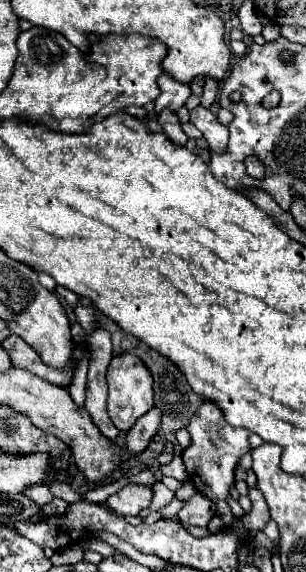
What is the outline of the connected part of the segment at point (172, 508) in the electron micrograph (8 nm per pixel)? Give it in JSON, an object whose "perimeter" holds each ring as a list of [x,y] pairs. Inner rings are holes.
{"perimeter":[[[174,499],[166,506],[166,508],[162,508],[160,512],[146,516],[146,518],[144,518],[144,522],[146,522],[146,524],[150,524],[150,522],[156,522],[156,520],[160,520],[160,518],[176,518],[176,514],[178,514],[184,504],[184,501]]]}

